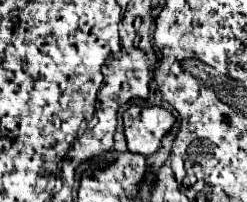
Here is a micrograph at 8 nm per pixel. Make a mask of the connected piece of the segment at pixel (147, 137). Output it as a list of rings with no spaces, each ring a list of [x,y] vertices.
[[[130,105],[122,119],[128,149],[144,157],[152,155],[160,147],[160,139],[174,125],[174,115],[164,107]]]

